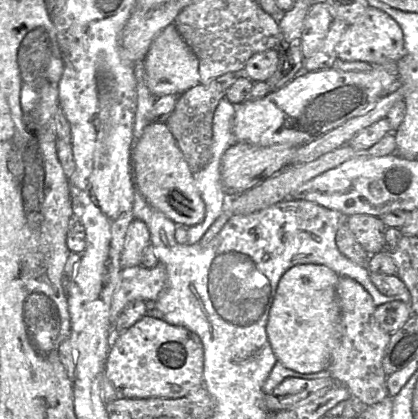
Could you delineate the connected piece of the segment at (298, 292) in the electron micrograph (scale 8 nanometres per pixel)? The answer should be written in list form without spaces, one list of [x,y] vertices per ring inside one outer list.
[[[301,264],[289,268],[280,278],[266,324],[271,349],[284,367],[302,374],[326,370],[332,353],[338,345],[340,306],[336,294],[339,275],[320,264]]]

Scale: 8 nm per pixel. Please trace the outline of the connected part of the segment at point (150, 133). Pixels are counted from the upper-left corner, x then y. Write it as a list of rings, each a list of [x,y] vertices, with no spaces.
[[[149,123],[132,150],[133,182],[147,203],[176,226],[191,227],[205,214],[204,203],[195,187],[192,172],[166,123]]]

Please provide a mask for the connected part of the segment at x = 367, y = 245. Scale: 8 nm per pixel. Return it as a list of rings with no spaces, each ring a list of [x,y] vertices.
[[[353,214],[346,217],[346,221],[358,243],[370,256],[386,247],[386,226],[379,217]]]

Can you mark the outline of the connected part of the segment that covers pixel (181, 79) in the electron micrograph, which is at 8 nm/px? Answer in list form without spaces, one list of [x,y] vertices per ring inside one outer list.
[[[169,24],[153,39],[144,58],[145,81],[156,97],[168,94],[180,95],[199,84],[199,60],[184,41],[175,24]]]

